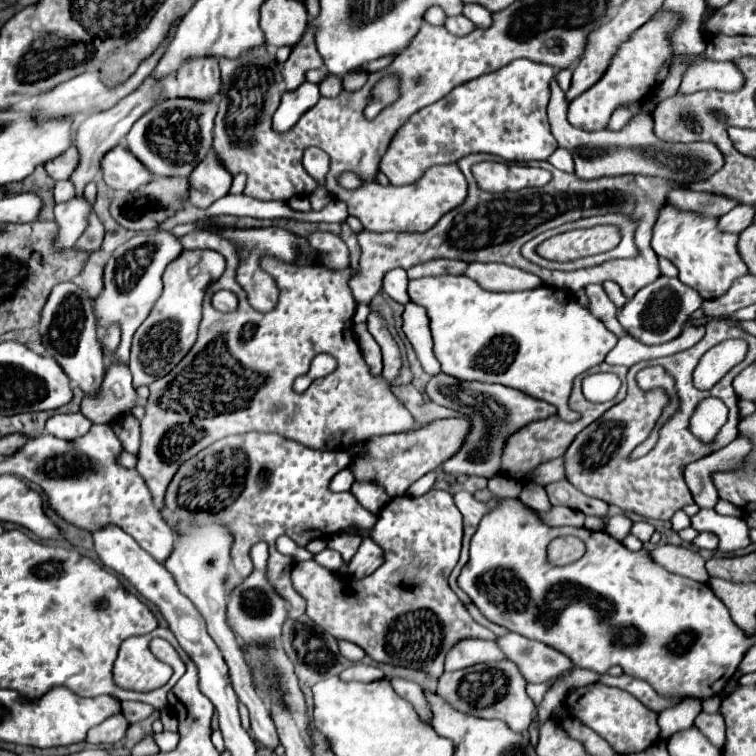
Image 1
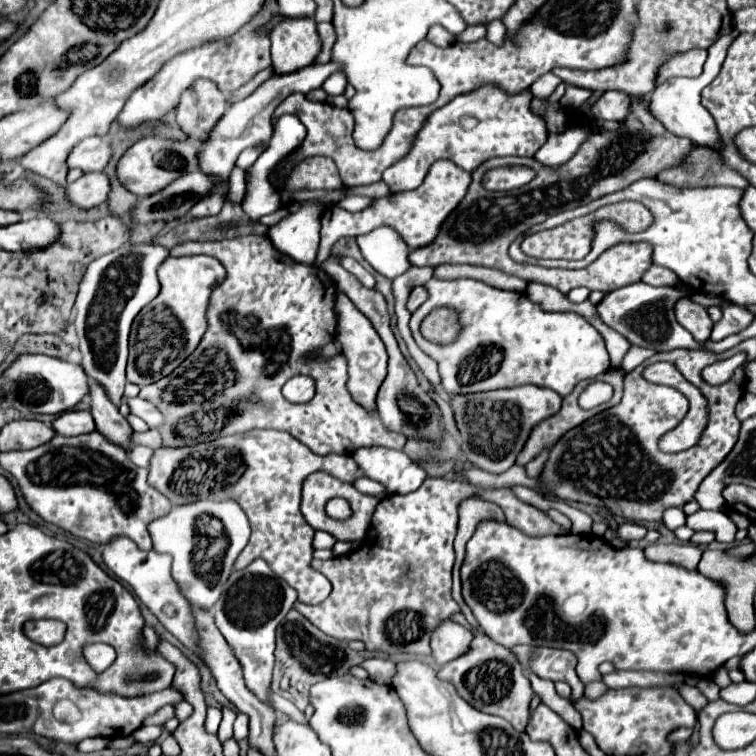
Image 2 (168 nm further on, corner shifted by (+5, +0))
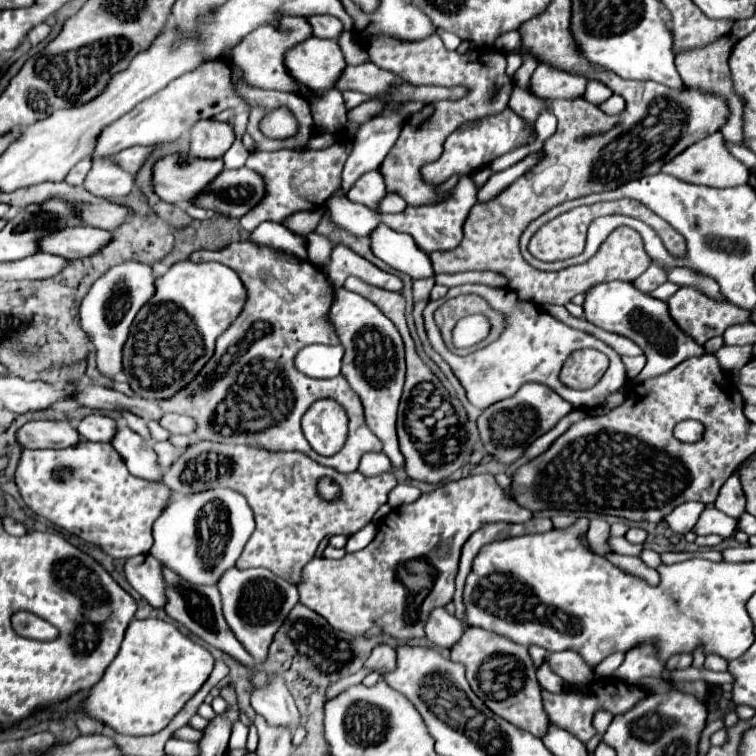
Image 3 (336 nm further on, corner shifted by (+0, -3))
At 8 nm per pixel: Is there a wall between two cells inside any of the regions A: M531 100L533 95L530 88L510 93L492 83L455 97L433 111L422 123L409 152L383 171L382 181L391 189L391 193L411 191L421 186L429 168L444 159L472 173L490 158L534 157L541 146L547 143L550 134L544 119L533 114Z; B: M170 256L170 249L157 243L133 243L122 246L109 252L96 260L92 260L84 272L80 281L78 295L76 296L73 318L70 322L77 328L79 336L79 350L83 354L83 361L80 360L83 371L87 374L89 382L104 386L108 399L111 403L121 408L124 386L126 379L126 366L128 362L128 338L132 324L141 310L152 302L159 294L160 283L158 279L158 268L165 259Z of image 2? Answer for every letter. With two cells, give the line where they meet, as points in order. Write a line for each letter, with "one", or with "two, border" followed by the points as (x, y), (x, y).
A: one
B: one

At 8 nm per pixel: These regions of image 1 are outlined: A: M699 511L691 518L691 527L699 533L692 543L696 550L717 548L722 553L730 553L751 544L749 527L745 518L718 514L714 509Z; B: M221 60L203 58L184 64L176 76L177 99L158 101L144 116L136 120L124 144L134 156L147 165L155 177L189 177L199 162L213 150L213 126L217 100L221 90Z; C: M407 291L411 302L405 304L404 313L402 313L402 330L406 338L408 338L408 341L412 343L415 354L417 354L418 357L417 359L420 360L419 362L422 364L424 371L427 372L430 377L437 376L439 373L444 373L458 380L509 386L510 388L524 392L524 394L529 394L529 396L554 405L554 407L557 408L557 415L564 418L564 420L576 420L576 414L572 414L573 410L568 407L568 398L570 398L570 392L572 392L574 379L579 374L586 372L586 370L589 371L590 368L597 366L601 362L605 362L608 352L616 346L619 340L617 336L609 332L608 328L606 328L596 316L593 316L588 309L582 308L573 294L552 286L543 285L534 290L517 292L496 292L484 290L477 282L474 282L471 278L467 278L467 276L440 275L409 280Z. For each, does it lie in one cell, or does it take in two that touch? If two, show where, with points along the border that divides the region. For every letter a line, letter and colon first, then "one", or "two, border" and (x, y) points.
A: two, border (699, 533), (701, 531), (712, 533), (718, 539), (718, 548)
B: two, border (177, 99), (188, 98), (195, 99), (198, 102), (208, 102), (212, 98), (215, 99)
C: two, border (411, 302), (419, 303), (425, 310), (432, 338), (433, 356), (438, 362), (441, 372)

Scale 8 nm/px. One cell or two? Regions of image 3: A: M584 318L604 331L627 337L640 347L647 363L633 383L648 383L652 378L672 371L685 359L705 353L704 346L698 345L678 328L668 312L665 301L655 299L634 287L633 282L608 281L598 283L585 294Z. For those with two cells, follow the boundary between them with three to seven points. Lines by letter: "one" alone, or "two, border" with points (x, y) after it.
A: one

